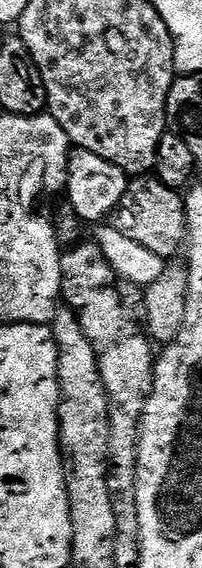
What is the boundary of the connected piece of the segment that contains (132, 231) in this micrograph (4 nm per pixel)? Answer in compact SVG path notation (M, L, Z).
M155 177L130 178L127 193L123 193L111 223L119 229L119 233L123 233L123 237L131 237L131 241L139 241L143 249L151 249L151 253L155 253L161 259L172 260L172 255L182 250L185 241L182 192L163 185Z

